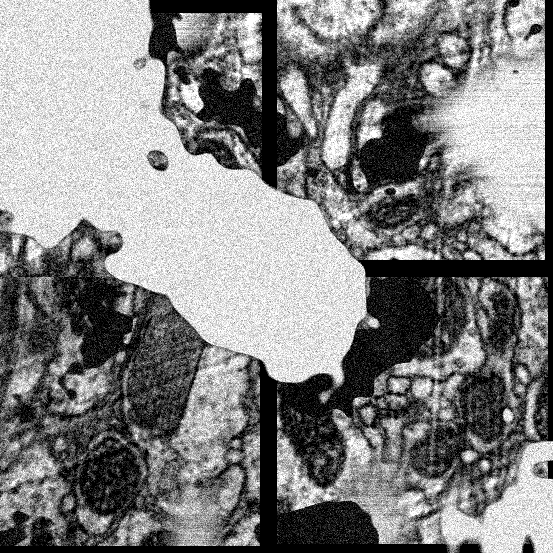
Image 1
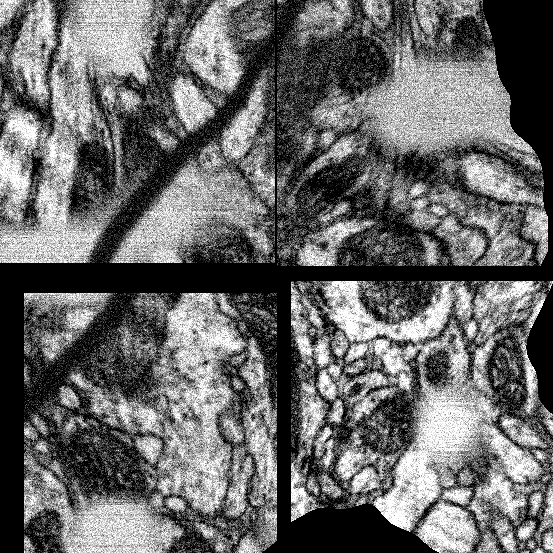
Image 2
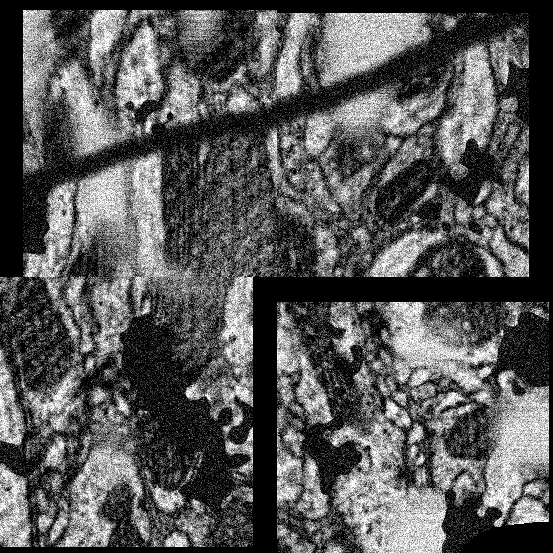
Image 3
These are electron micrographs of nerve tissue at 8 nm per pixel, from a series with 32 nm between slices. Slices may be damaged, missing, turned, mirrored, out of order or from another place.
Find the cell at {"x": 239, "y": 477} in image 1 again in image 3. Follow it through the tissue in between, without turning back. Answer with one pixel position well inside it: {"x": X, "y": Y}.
{"x": 315, "y": 505}

